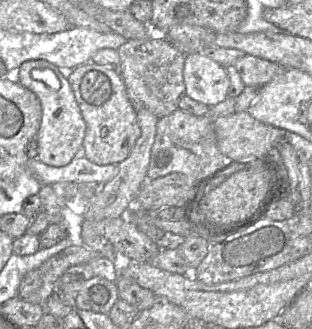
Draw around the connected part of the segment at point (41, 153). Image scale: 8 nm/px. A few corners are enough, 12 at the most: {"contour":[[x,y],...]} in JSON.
{"contour":[[29,60],[14,77],[42,107],[37,159],[66,166],[86,124],[67,72]]}

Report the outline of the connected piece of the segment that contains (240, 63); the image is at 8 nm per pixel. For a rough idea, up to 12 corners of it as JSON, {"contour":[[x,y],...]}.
{"contour":[[253,55],[233,63],[245,87],[261,88],[285,68]]}

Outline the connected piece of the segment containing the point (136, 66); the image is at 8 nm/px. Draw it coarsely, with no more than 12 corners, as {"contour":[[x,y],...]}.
{"contour":[[159,33],[120,46],[136,110],[160,119],[185,95],[185,54]]}

